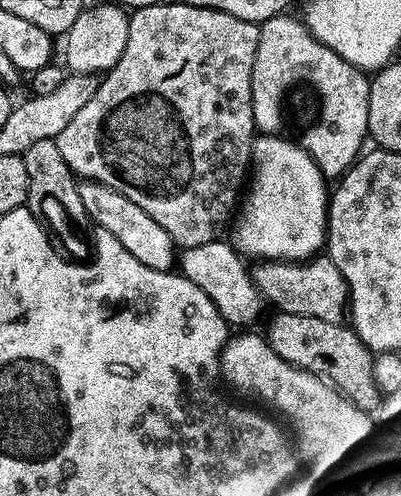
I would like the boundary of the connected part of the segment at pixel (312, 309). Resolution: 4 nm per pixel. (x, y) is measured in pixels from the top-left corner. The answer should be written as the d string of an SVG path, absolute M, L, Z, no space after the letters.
M321 253L304 261L266 259L252 268L253 284L266 304L274 303L277 311L303 313L303 317L319 317L319 321L345 323L347 319L347 288L343 273Z

